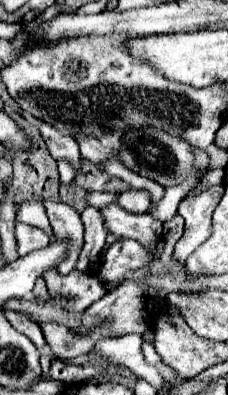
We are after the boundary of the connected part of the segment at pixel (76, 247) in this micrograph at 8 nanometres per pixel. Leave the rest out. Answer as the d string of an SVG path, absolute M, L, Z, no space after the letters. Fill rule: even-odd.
M46 200L44 206L48 212L50 224L54 228L54 236L58 240L68 240L68 244L72 244L72 248L68 248L68 260L64 260L64 264L60 264L60 268L58 268L60 274L68 274L74 268L78 254L82 250L82 244L84 244L84 240L82 240L84 224L80 220L80 214L76 214L74 208L64 202Z

